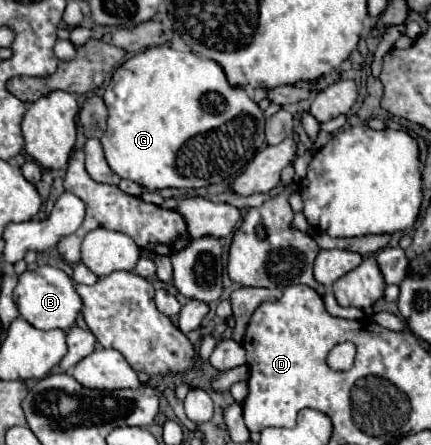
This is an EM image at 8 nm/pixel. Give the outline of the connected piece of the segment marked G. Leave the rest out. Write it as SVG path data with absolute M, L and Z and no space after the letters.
M176 34L170 42L128 58L104 90L108 106L108 128L102 136L106 162L126 180L148 190L162 188L202 188L232 178L244 170L264 144L264 112L242 88L232 88L220 64L200 58Z

